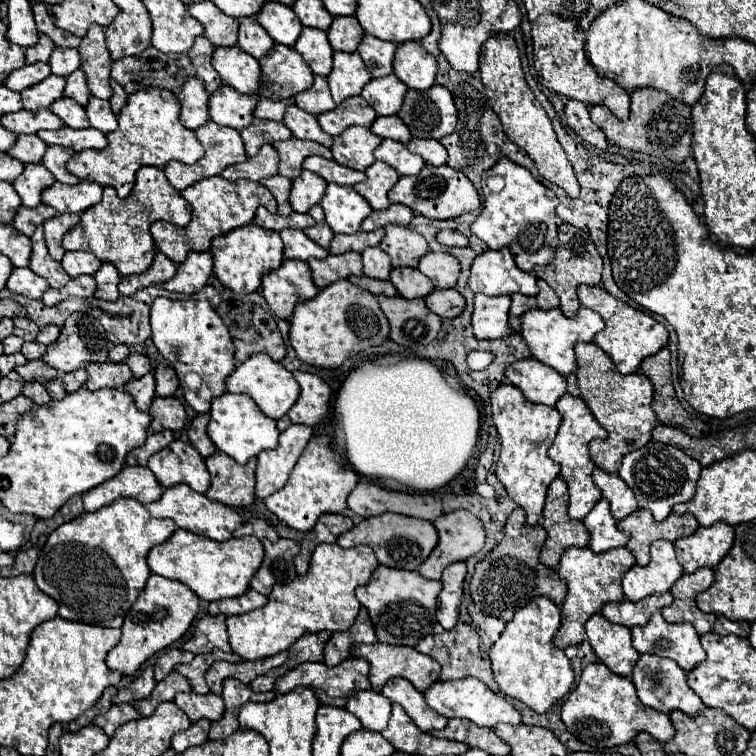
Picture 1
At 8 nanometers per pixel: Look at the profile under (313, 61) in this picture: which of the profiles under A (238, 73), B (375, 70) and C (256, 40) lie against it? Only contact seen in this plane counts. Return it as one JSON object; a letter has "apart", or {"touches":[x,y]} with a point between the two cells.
{"A":"apart","B":"apart","C":"apart"}

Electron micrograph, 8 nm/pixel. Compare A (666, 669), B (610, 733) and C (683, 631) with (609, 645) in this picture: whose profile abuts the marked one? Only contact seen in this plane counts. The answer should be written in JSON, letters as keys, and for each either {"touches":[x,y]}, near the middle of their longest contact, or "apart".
{"A":{"touches":[634,666]},"B":{"touches":[613,671]},"C":{"touches":[632,644]}}

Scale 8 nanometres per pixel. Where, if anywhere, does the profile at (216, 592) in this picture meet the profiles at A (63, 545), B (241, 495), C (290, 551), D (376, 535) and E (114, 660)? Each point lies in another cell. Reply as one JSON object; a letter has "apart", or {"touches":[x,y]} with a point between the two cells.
{"A":{"touches":[154,546]},"B":"apart","C":{"touches":[259,565]},"D":"apart","E":{"touches":[180,581]}}

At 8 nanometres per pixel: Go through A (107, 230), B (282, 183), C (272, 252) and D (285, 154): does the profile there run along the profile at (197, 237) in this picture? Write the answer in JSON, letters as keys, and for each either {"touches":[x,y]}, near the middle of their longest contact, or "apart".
{"A":{"touches":[171,222]},"B":{"touches":[271,194]},"C":{"touches":[228,232]},"D":"apart"}

